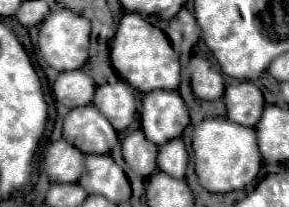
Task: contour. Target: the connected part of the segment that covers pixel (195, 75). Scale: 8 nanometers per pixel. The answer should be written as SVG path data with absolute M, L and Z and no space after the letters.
M191 58L189 62L191 68L191 86L193 86L193 94L199 100L219 100L223 96L223 74L211 66L209 60L205 58Z

